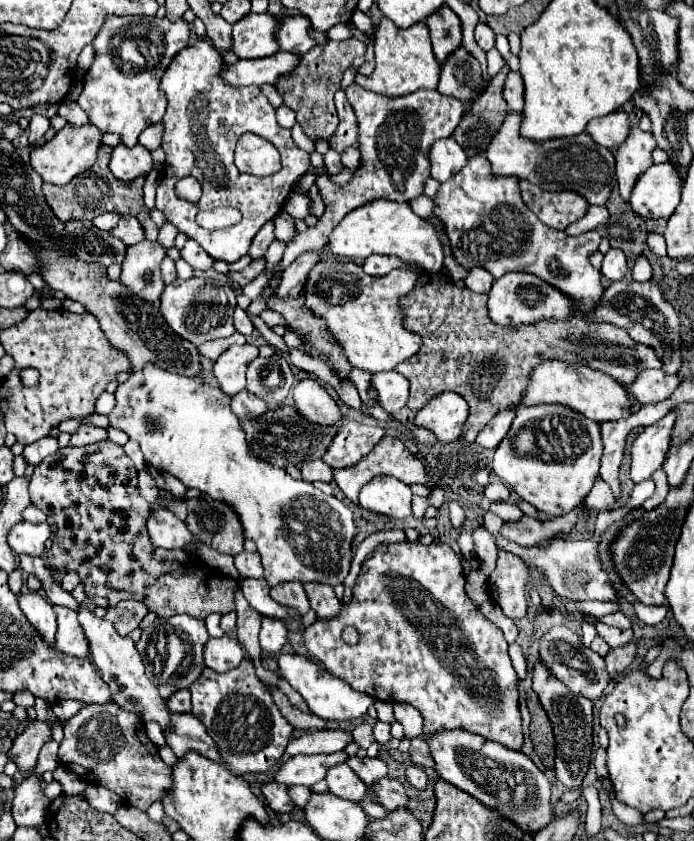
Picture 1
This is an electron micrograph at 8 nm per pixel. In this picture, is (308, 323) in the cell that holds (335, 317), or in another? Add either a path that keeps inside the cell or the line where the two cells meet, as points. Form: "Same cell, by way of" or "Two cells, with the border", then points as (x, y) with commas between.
Two cells, with the border (306, 304), (307, 309), (310, 309), (311, 313), (323, 318), (327, 329), (330, 330), (331, 335), (334, 335), (335, 338)

